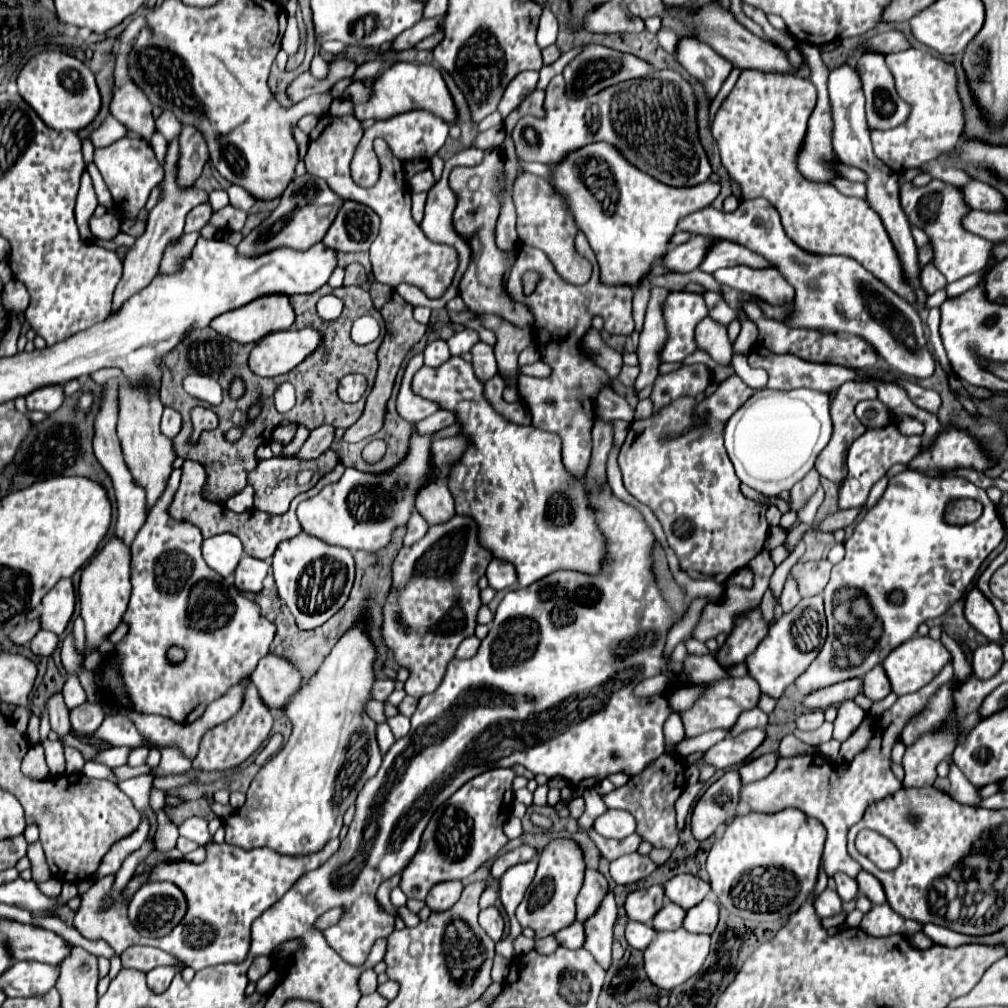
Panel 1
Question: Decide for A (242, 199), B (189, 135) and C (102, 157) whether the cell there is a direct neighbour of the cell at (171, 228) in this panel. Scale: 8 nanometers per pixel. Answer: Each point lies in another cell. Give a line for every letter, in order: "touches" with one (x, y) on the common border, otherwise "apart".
A: apart
B: touches (175, 168)
C: touches (163, 174)

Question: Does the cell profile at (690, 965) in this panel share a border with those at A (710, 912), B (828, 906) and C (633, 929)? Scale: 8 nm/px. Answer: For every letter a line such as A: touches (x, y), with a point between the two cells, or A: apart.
A: touches (694, 932)
B: apart
C: touches (650, 942)

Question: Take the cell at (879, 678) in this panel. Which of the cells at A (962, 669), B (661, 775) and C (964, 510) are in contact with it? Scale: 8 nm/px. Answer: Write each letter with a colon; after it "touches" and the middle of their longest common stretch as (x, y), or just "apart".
A: apart
B: apart
C: apart

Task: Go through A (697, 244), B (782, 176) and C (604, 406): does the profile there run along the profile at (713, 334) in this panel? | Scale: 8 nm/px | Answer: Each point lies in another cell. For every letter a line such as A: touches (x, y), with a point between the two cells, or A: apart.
A: apart
B: apart
C: apart

